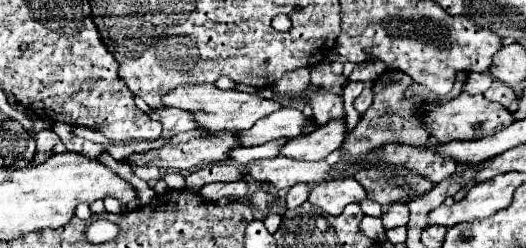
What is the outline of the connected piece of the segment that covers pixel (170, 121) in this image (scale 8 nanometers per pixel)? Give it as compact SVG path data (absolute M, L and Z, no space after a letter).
M170 107L150 109L148 117L154 121L160 121L164 125L164 133L168 137L174 137L176 133L182 133L182 131L192 131L198 127L198 123L194 123L194 119L190 119L190 115L186 115L186 111L178 111L178 109L170 109Z

